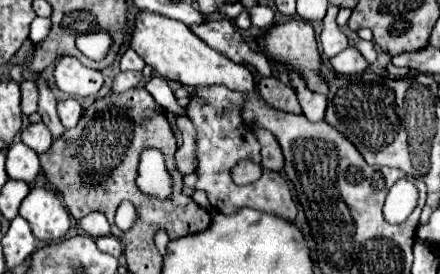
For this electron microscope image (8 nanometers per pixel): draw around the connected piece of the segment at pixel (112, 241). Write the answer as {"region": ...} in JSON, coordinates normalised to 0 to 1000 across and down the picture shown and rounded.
{"region":[[[232,861],[232,869],[218,869],[214,883],[218,883],[218,898],[223,898],[232,920],[241,920],[241,927],[250,927],[250,934],[259,934],[259,942],[273,942],[273,927],[277,927],[277,891],[273,891],[268,869],[259,869],[259,861]]]}

